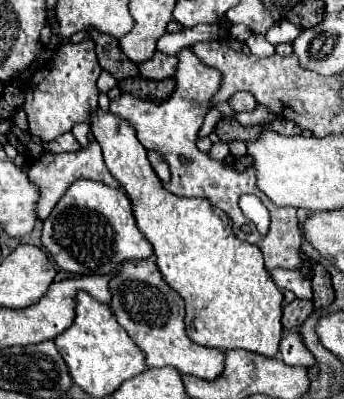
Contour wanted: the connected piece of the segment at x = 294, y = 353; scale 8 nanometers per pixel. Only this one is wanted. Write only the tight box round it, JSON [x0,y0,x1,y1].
[279,331,315,367]

